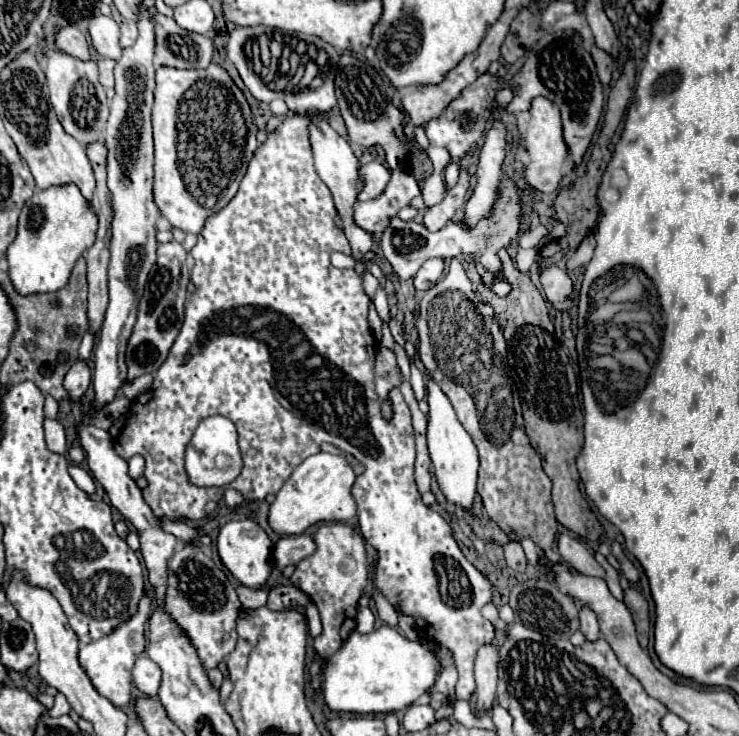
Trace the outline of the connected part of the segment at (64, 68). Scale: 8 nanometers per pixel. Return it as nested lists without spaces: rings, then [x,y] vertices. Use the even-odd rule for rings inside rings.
[[[49,49],[47,51],[47,69],[45,69],[45,75],[47,75],[47,85],[49,85],[49,99],[51,99],[51,105],[59,117],[59,121],[63,123],[65,131],[75,137],[77,141],[81,141],[83,145],[91,143],[91,141],[97,141],[103,137],[103,129],[105,129],[105,123],[107,123],[107,115],[109,115],[109,107],[107,107],[107,97],[105,97],[105,89],[103,85],[99,83],[99,71],[97,71],[97,63],[93,59],[89,61],[81,61],[73,55],[67,55],[59,49]],[[79,81],[89,81],[93,87],[95,87],[95,95],[97,95],[97,117],[95,121],[87,127],[87,129],[81,129],[73,117],[71,117],[71,97],[73,97],[73,89]]]

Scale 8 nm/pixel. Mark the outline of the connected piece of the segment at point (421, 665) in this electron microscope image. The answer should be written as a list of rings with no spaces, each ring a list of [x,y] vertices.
[[[383,625],[367,635],[351,633],[343,647],[327,659],[323,697],[331,711],[347,713],[391,713],[415,703],[433,687],[439,659],[431,641],[411,641],[397,629]]]

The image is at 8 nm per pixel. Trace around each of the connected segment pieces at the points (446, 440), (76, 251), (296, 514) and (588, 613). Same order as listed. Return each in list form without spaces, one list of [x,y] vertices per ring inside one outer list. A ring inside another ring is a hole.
[[[431,379],[427,381],[427,403],[429,403],[429,419],[427,419],[427,443],[429,443],[429,453],[435,469],[435,477],[439,481],[439,487],[443,489],[443,495],[447,501],[471,507],[477,491],[477,469],[479,469],[479,459],[477,459],[477,449],[469,437],[469,433],[463,429],[459,423],[453,407],[449,405],[449,399],[441,391],[441,387]]]
[[[75,183],[37,189],[27,209],[21,211],[19,231],[7,249],[9,275],[15,289],[27,293],[49,293],[67,285],[71,269],[83,249],[91,247],[97,233],[97,211],[81,195]]]
[[[315,453],[307,457],[293,475],[285,481],[281,491],[275,495],[275,501],[269,507],[269,527],[277,535],[301,535],[307,527],[321,521],[347,521],[355,517],[355,501],[351,497],[351,485],[355,473],[345,455]]]
[[[577,601],[579,607],[579,619],[581,619],[581,631],[589,641],[599,639],[599,623],[597,623],[597,615],[581,601]]]

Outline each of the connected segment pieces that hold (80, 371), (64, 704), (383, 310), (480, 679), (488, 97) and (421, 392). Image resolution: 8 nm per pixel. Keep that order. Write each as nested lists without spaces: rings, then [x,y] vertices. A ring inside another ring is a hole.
[[[77,359],[71,365],[71,369],[67,371],[67,375],[63,379],[63,387],[65,387],[65,391],[73,403],[81,403],[89,385],[91,385],[91,369],[89,369],[87,361]]]
[[[57,693],[57,695],[55,695],[55,705],[51,707],[49,715],[51,715],[51,717],[61,717],[61,715],[67,715],[69,709],[71,709],[71,707],[69,707],[69,701],[65,699],[65,695]]]
[[[383,287],[377,289],[377,293],[375,293],[375,297],[373,297],[373,305],[375,305],[379,317],[381,317],[385,323],[389,323],[389,321],[391,321],[391,311],[389,311],[389,299],[387,299],[387,293],[385,293]]]
[[[483,645],[475,659],[475,679],[477,679],[477,713],[489,713],[497,693],[497,663],[499,655],[493,645]]]
[[[481,73],[475,83],[465,87],[459,97],[455,97],[435,119],[429,119],[425,133],[431,145],[445,147],[453,159],[461,159],[475,143],[477,139],[485,133],[485,125],[491,119],[491,105],[495,101],[495,95],[499,91],[499,77],[491,73]]]
[[[415,365],[411,367],[411,385],[413,385],[413,389],[415,389],[417,399],[425,397],[425,381],[423,381],[423,377],[421,377],[421,373],[417,371]]]

